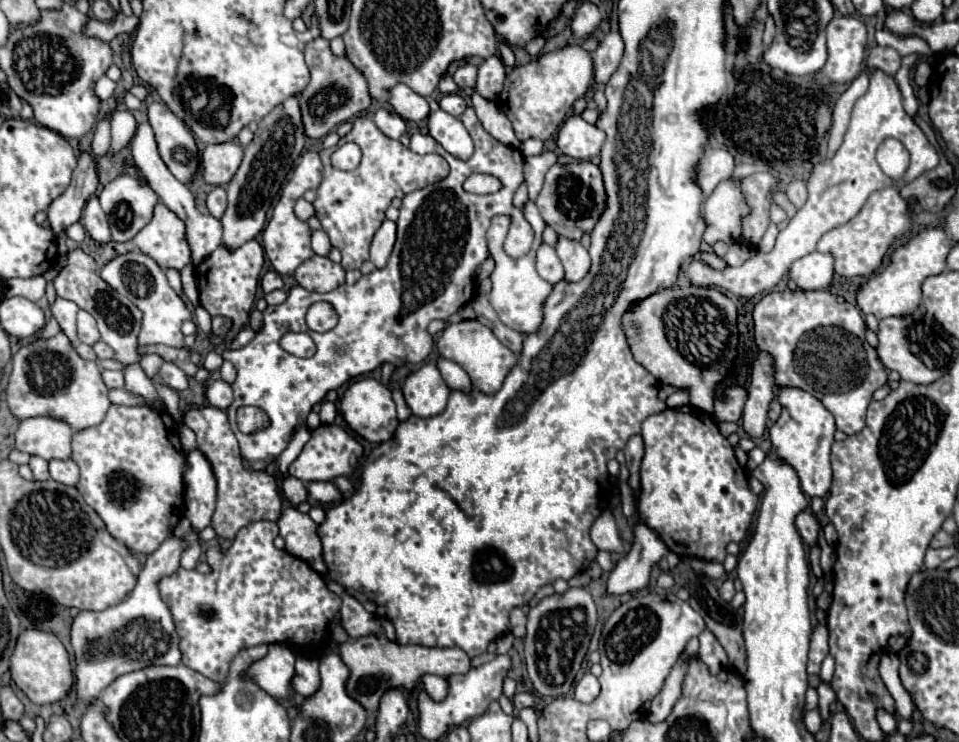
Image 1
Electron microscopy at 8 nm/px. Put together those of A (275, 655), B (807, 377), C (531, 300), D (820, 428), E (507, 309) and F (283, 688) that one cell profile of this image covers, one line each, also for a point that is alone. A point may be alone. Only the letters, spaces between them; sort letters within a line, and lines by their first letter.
A F
B
C E
D

